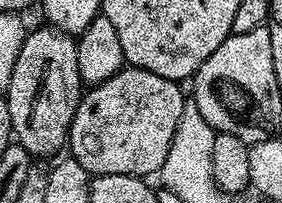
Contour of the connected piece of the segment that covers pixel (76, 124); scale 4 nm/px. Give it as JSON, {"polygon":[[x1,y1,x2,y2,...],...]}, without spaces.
{"polygon":[[124,66,115,72,109,78,105,78,99,84,92,84,79,97,79,105,73,114,73,122,71,123,71,135,69,137,69,152,74,156,77,162,81,162,81,166,89,174,100,176,101,174,129,174,130,176,138,176,140,178,147,178,158,173,159,167,165,162,165,154,167,147,171,141,171,136,175,133,175,124,179,121,179,115,183,112,183,105,185,97,178,83,169,78,161,78,161,74,153,74,144,68,133,68]]}

